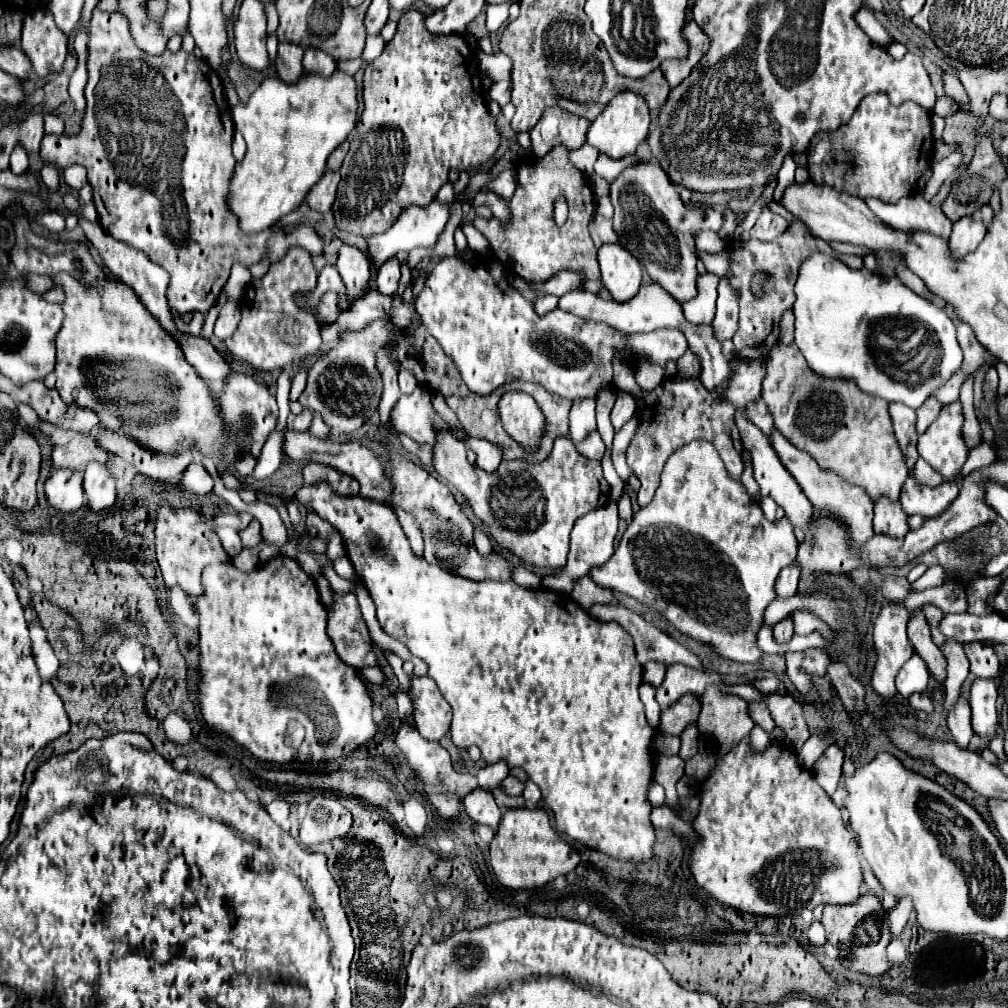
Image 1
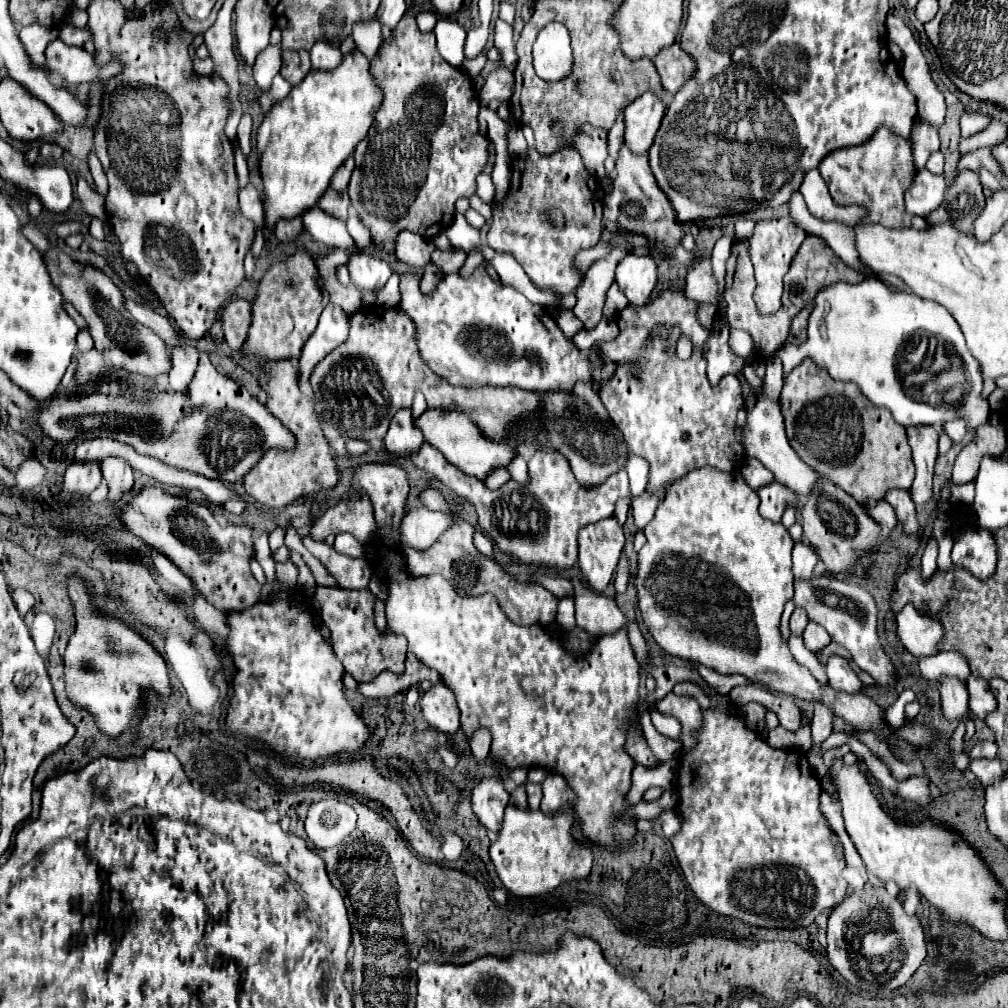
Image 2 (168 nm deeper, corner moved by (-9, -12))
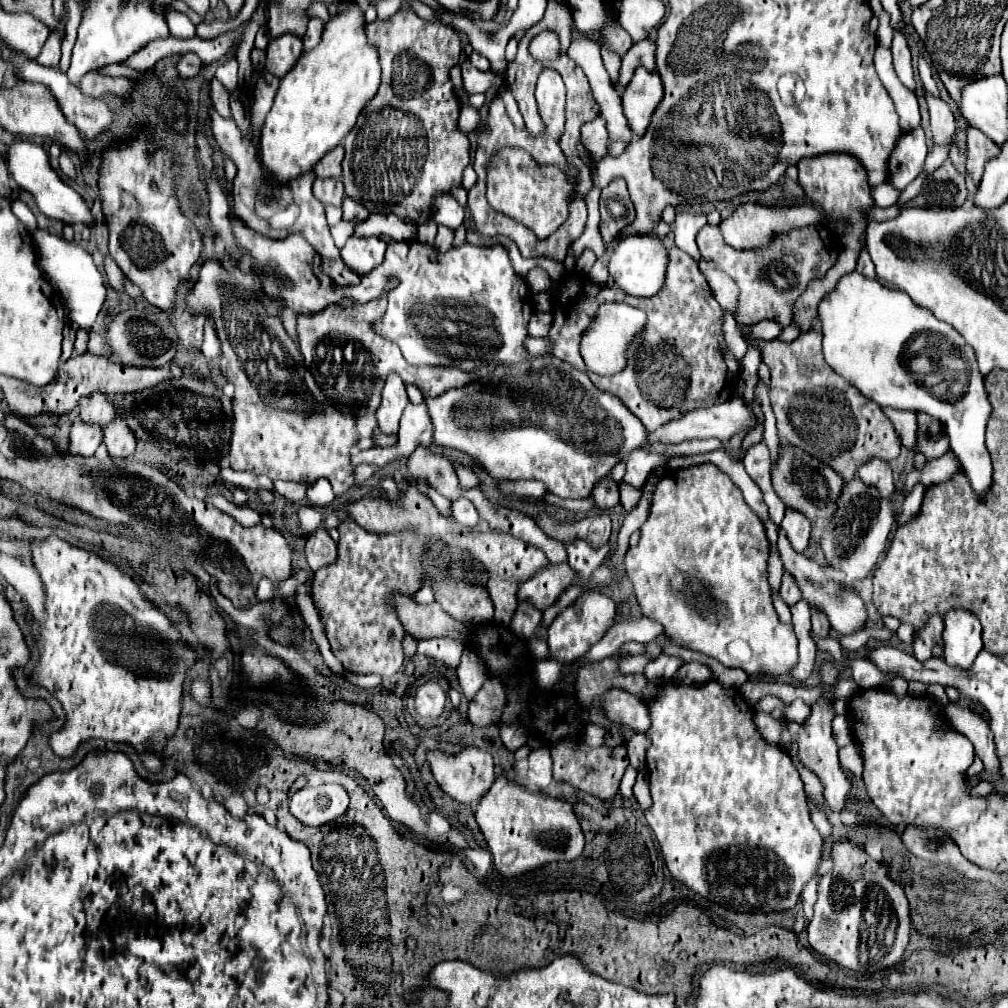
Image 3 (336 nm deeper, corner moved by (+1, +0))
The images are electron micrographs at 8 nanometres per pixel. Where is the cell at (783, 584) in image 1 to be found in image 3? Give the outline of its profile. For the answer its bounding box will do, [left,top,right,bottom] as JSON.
[782,508,810,552]

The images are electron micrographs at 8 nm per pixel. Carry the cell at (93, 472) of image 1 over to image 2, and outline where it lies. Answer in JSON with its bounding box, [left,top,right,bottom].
[102,456,134,500]

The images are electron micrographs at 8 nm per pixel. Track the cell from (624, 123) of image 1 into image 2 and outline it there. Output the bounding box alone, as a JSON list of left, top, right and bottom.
[624,92,666,154]

